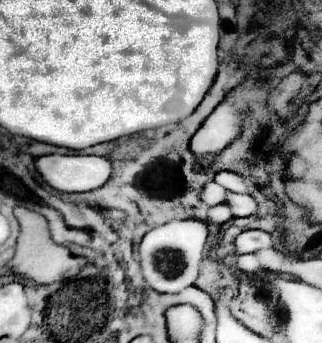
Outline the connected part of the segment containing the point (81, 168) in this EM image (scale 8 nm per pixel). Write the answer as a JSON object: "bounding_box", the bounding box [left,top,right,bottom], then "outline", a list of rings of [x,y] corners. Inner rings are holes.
{"bounding_box":[35,155,111,193],"outline":[[[45,155],[35,159],[35,169],[61,193],[93,191],[111,175],[111,163],[95,155]]]}

